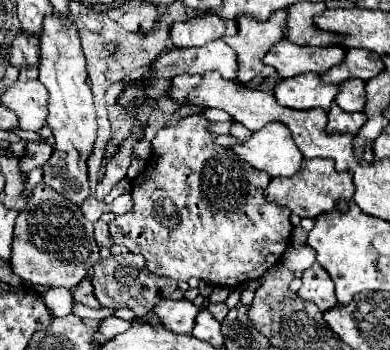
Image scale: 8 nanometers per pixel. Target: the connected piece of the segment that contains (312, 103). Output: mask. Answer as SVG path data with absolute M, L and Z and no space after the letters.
M306 72L302 76L292 76L292 78L282 78L274 86L274 96L278 104L296 108L296 110L324 108L328 112L336 92L338 92L338 86L322 84L320 75L314 72Z

